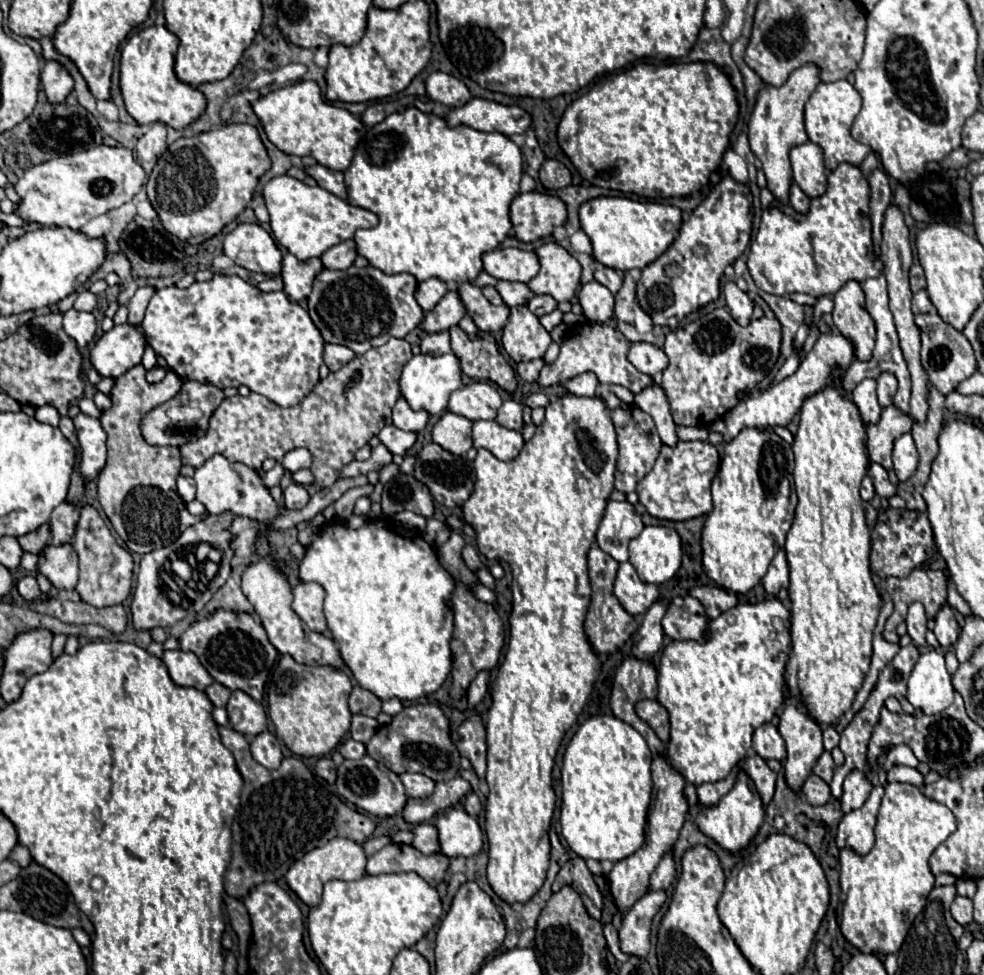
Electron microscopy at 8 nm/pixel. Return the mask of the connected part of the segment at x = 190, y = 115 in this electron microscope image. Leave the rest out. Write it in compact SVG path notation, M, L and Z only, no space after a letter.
M164 26L144 28L128 38L120 56L120 90L128 114L138 124L162 122L172 128L186 128L206 108L204 96L198 88L180 82L174 74L174 56L178 48L178 36Z

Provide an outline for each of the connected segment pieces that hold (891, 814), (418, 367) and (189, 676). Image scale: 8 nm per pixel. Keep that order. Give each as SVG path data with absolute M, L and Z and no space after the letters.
M888 782L876 822L876 844L866 856L840 852L840 888L845 891L840 930L862 952L898 952L912 920L924 910L934 874L928 866L932 852L956 832L956 816L944 804L924 796L918 786Z
M450 352L444 356L428 356L428 354L418 354L408 360L402 368L400 376L400 396L408 402L412 410L426 410L432 416L438 416L446 410L448 398L454 390L462 388L462 372L458 366L458 358Z
M168 650L164 652L162 662L166 664L168 674L176 686L204 690L214 682L212 676L206 672L206 668L198 662L198 658L192 652Z

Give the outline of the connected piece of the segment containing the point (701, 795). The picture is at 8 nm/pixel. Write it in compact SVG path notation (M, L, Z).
M700 784L698 786L698 800L702 806L714 806L720 796L714 796L714 784Z

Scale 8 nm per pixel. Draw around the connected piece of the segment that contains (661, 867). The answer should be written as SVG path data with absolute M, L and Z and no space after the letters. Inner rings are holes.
M666 854L660 864L656 866L656 870L650 876L650 892L652 890L666 890L670 888L670 884L676 878L676 866L674 866L674 858L672 854Z

